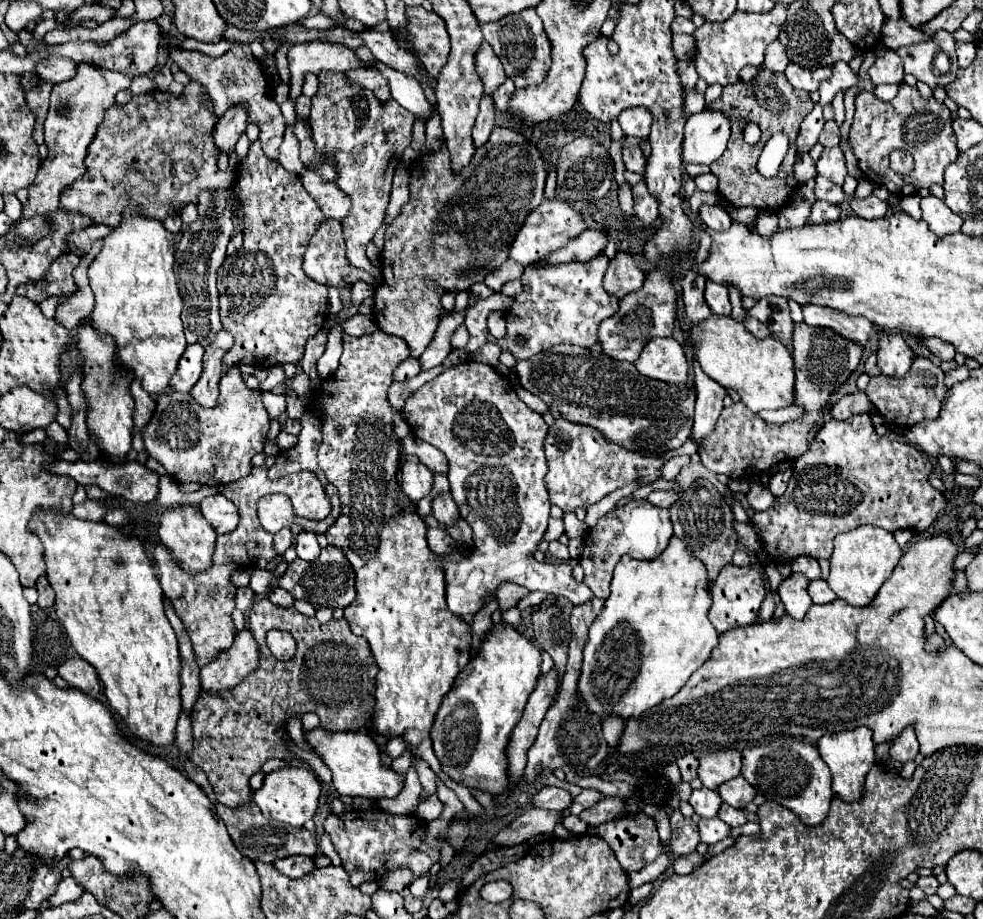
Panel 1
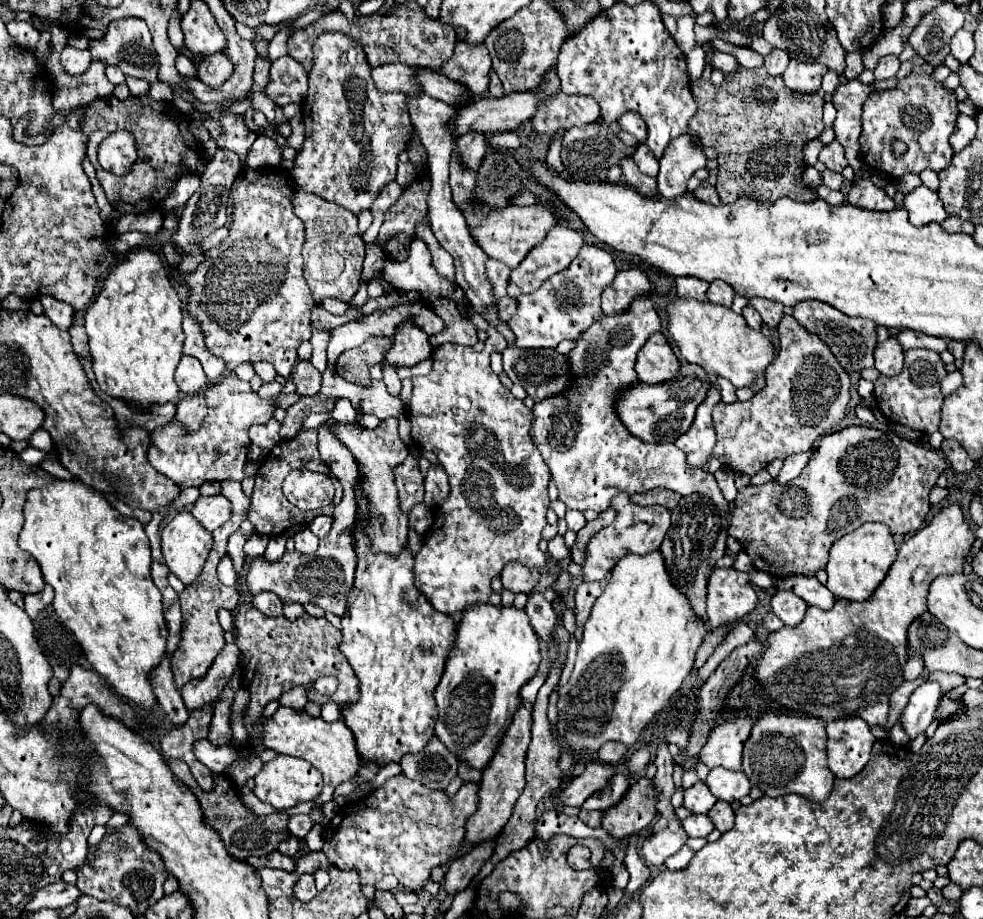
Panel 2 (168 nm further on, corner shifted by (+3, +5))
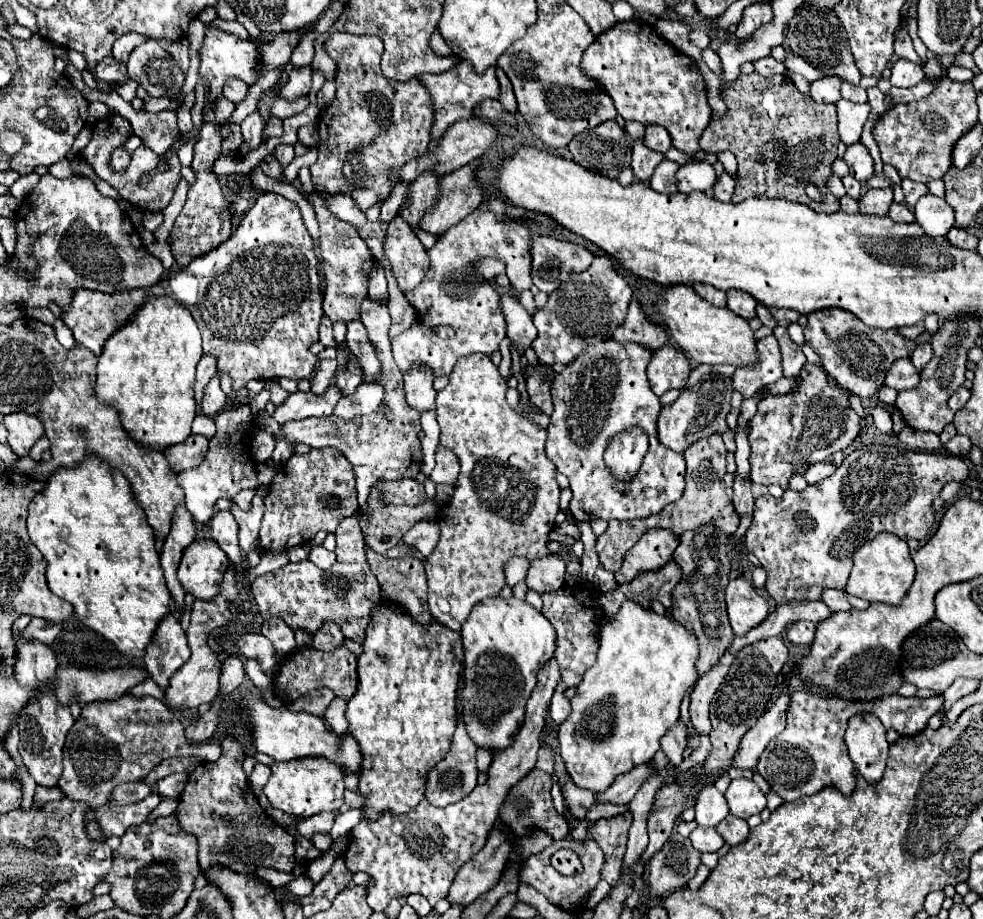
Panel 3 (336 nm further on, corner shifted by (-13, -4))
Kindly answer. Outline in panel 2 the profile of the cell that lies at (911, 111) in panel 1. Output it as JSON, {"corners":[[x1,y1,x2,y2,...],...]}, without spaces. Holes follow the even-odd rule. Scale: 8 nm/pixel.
{"corners":[[910,74,898,82,896,88,874,92,864,102,862,112,862,136,860,146,866,162,876,170,884,172,888,178,896,180,904,174,920,174,922,170,940,172,952,160,954,150,948,144,948,138,956,126,958,102,952,90,946,90,942,84,934,82,930,76],[898,138,906,142,908,152,902,158,894,158,890,142]]}

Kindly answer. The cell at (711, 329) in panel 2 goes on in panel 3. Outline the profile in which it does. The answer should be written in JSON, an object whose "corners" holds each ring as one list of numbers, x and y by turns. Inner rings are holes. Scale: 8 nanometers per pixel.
{"corners":[[668,285,666,291,660,293,660,299,656,301,658,313,662,317,662,323,670,331,672,343,676,343,682,353,696,363,706,365,718,365,718,363,732,363,732,365,748,365,756,363,756,339,746,319,740,319,736,313,728,311,726,307,714,307,708,301,700,299,696,291,690,285]]}

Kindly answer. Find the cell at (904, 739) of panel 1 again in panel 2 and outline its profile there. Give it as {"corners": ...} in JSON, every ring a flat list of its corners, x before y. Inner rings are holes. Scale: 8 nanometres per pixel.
{"corners":[[926,682,912,692,910,702,900,716,900,726,904,726,904,732,910,736,910,740,914,740,932,724,940,696,942,690,936,682]]}

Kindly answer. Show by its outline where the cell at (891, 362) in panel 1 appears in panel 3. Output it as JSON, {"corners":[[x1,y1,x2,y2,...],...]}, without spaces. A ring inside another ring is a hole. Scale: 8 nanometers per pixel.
{"corners":[[898,359,898,361,890,367,884,385,886,385,886,387,892,387,892,389,896,389,896,391,904,391,904,389,916,387,918,381,920,381,920,373,918,373,916,367,910,363,910,359]]}

